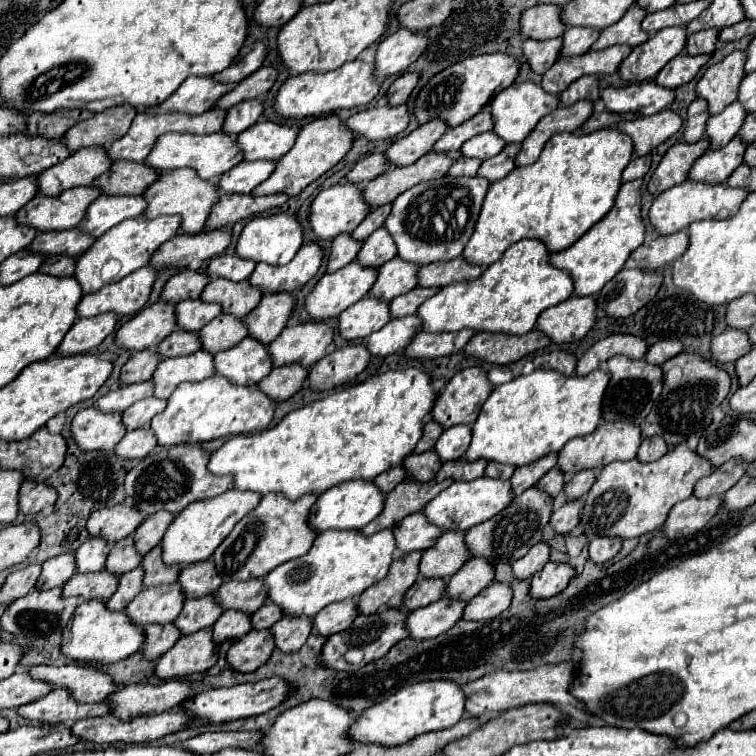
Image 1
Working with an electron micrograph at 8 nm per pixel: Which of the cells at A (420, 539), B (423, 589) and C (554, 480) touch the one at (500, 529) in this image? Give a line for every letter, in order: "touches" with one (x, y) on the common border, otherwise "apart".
A: apart
B: apart
C: touches (544, 491)

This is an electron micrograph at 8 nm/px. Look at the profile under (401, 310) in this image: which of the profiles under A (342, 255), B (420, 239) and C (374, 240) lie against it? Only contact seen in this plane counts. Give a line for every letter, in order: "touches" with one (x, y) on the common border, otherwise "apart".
A: apart
B: apart
C: apart

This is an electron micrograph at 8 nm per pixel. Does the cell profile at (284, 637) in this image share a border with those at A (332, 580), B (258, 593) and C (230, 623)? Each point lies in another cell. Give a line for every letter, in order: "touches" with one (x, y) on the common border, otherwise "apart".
A: touches (297, 616)
B: apart
C: apart

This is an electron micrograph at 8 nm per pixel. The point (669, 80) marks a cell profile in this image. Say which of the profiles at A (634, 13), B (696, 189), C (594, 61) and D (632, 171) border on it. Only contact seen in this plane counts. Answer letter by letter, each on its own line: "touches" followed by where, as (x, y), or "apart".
A: apart
B: apart
C: apart
D: apart

